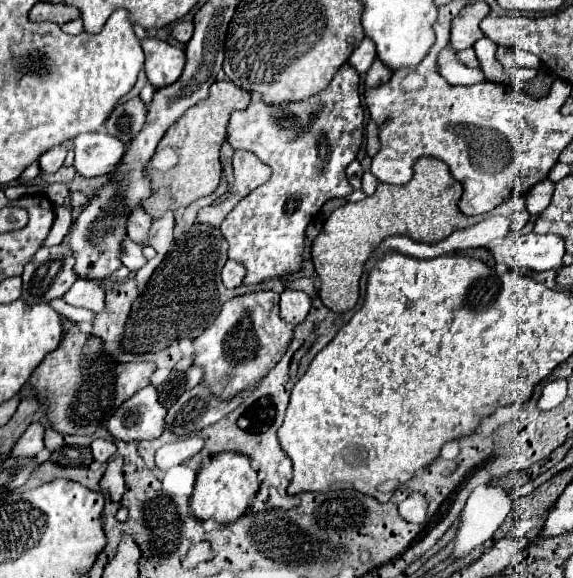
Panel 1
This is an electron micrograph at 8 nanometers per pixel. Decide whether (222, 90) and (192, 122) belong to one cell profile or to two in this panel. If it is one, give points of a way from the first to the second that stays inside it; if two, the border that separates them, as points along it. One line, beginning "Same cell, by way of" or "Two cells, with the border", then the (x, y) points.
Same cell, by way of (206, 106)

